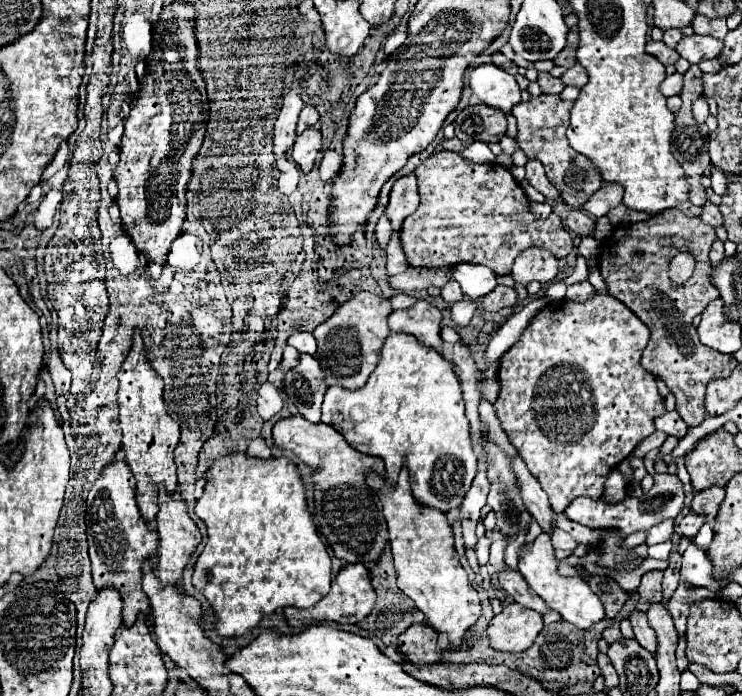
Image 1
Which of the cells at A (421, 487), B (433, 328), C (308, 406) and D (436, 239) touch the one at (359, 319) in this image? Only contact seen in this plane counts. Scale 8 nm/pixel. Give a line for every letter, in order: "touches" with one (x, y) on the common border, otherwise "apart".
A: touches (370, 374)
B: touches (387, 320)
C: touches (322, 371)
D: apart

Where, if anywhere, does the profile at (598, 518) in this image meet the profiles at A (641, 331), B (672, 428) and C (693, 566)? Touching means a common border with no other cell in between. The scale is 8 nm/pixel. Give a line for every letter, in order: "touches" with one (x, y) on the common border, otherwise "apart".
A: touches (583, 496)
B: apart
C: apart

